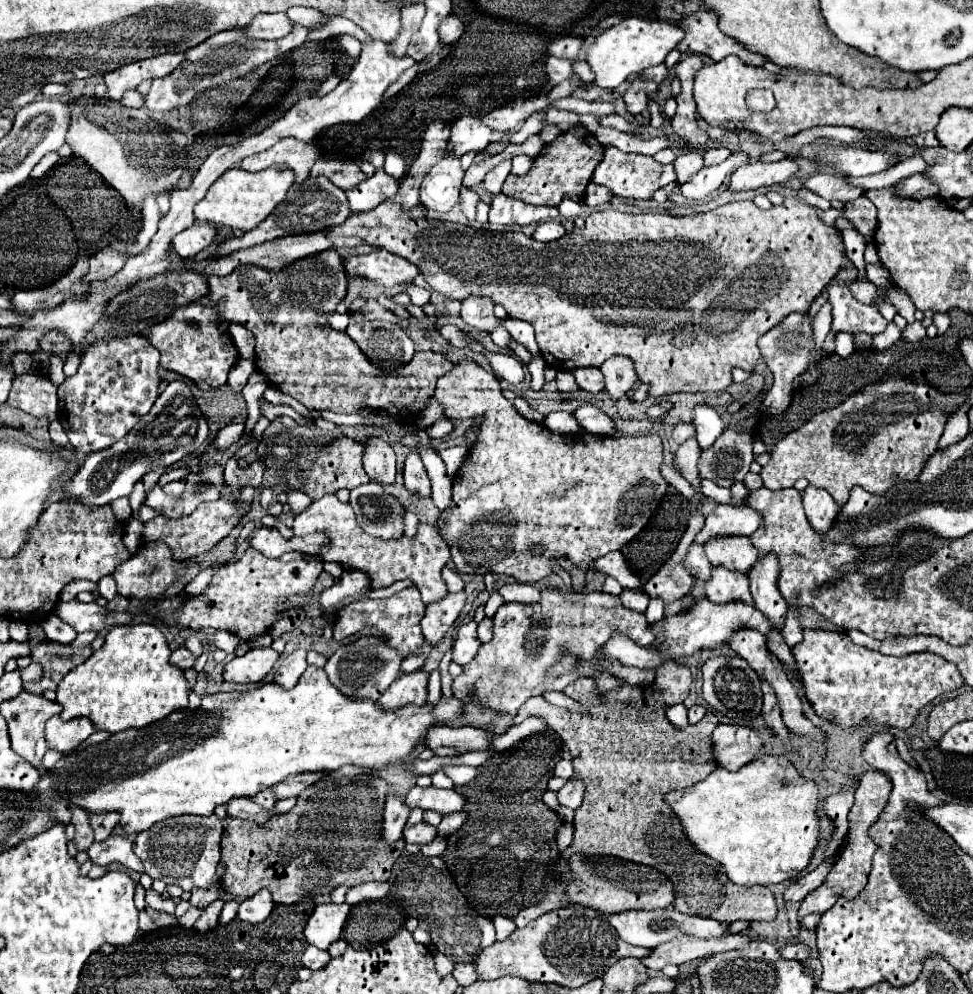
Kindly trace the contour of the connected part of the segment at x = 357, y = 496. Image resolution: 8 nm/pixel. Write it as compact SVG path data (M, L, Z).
M368 482L350 492L350 506L366 530L374 538L394 540L404 536L404 506L398 498L388 496L378 482Z

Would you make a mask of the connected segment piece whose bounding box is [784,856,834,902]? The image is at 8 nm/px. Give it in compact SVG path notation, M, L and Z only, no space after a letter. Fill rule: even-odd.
M830 856L828 860L824 860L824 862L822 862L816 870L812 870L810 874L796 878L796 880L786 888L784 900L786 900L786 902L802 902L814 888L818 888L818 886L824 882L826 874L830 872L832 862L834 862L834 856Z

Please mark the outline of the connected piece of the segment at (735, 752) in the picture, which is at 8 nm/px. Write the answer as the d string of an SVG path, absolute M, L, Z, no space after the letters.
M718 724L710 740L716 764L730 772L746 766L760 750L760 734L748 726Z

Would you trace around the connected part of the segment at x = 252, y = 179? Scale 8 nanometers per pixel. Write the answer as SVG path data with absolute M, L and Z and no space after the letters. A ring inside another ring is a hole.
M232 168L222 178L218 178L204 200L200 200L194 208L194 218L198 222L208 224L222 224L228 228L238 228L242 232L254 230L262 220L266 220L272 210L282 202L288 188L294 184L294 172L292 170L278 170L278 168L266 168L260 172L246 172L240 168Z

